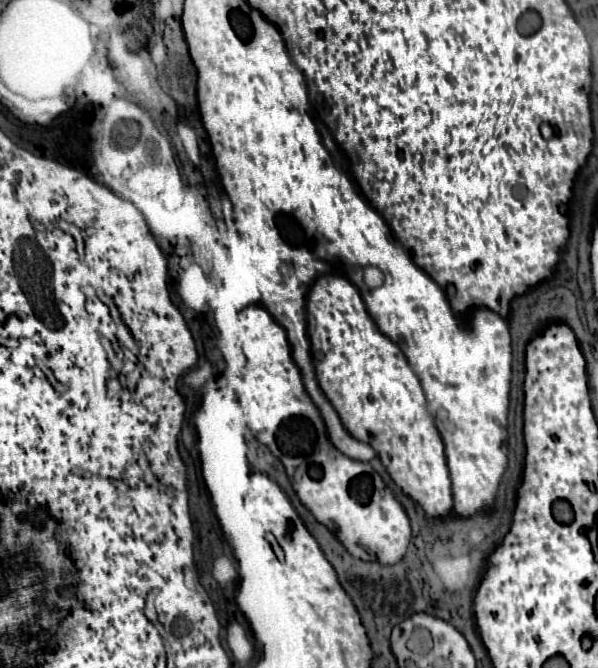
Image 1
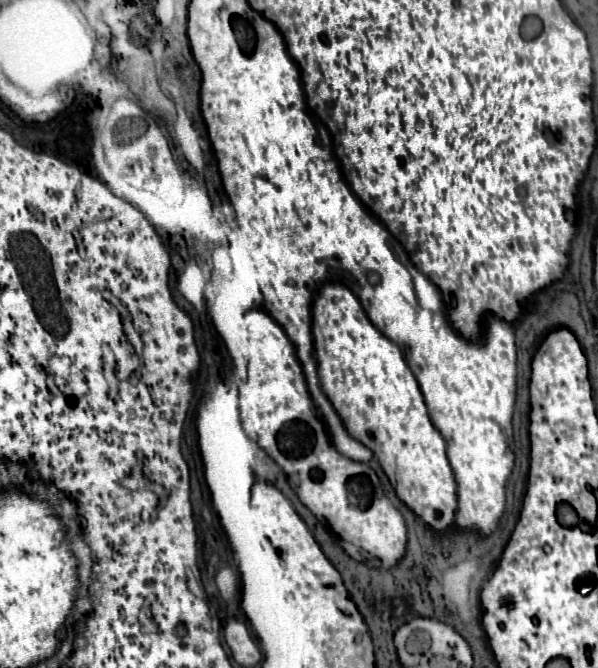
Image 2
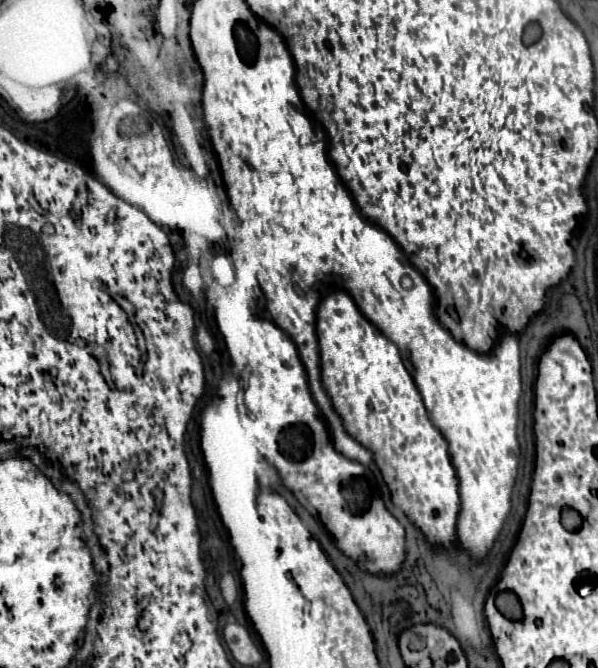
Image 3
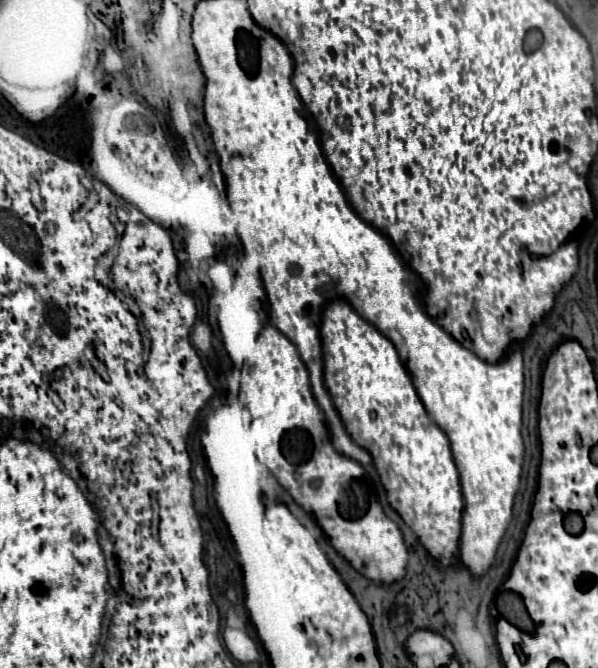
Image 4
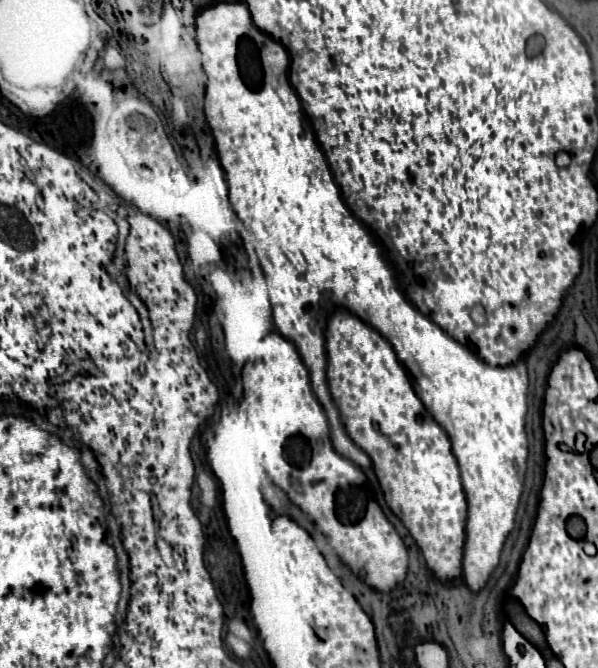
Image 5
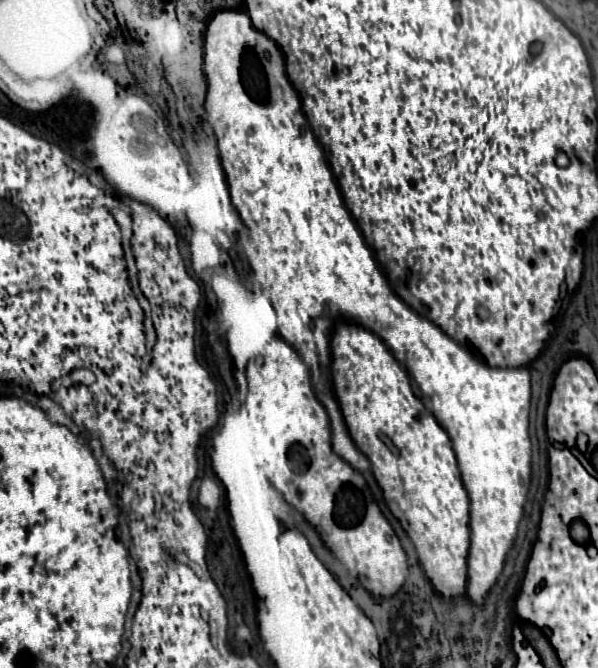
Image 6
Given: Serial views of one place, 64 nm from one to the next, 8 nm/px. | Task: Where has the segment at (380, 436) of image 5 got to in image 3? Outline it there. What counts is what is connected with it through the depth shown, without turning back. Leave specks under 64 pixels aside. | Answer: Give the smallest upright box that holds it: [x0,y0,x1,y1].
[316,292,460,544]

